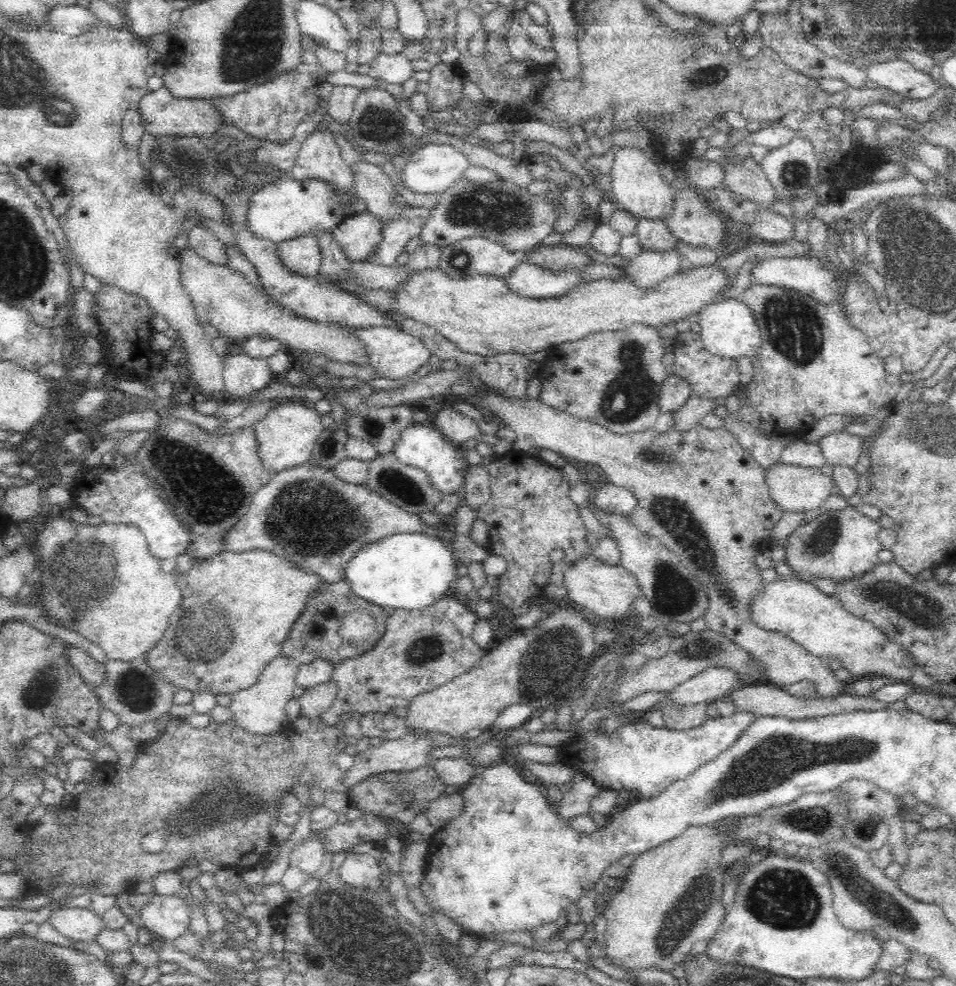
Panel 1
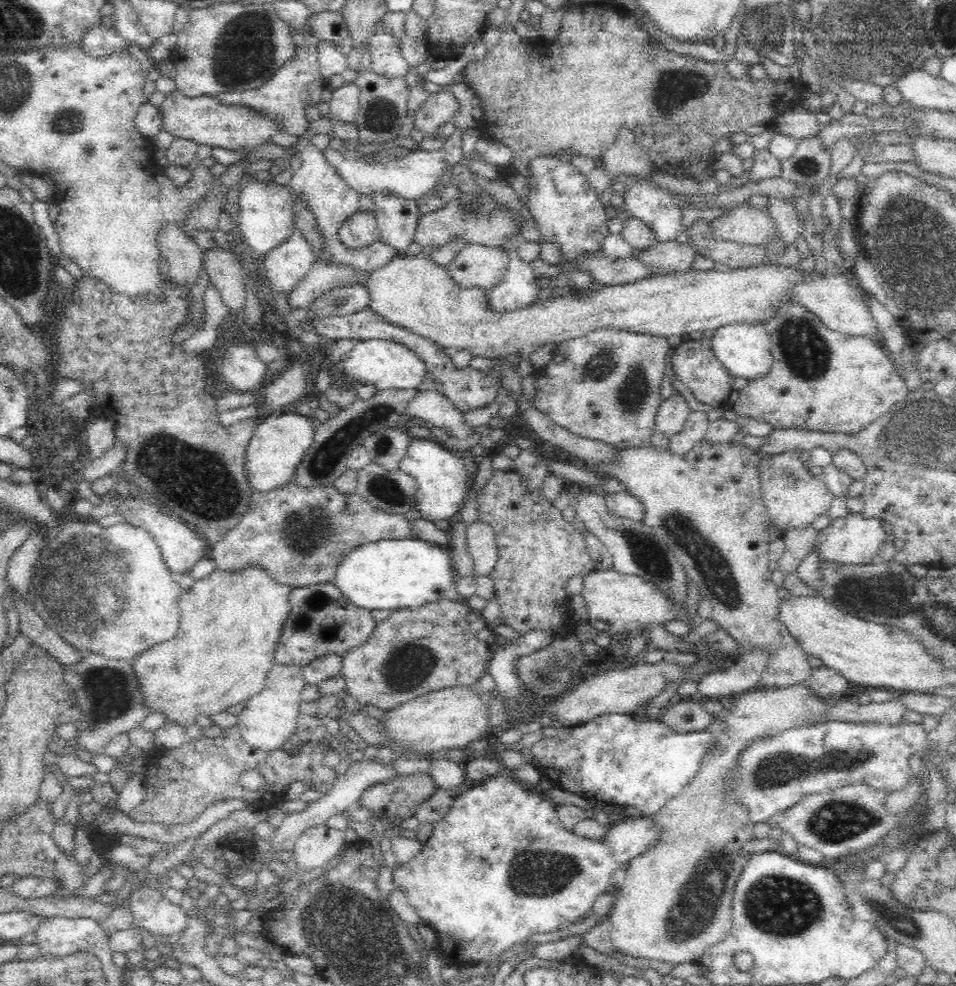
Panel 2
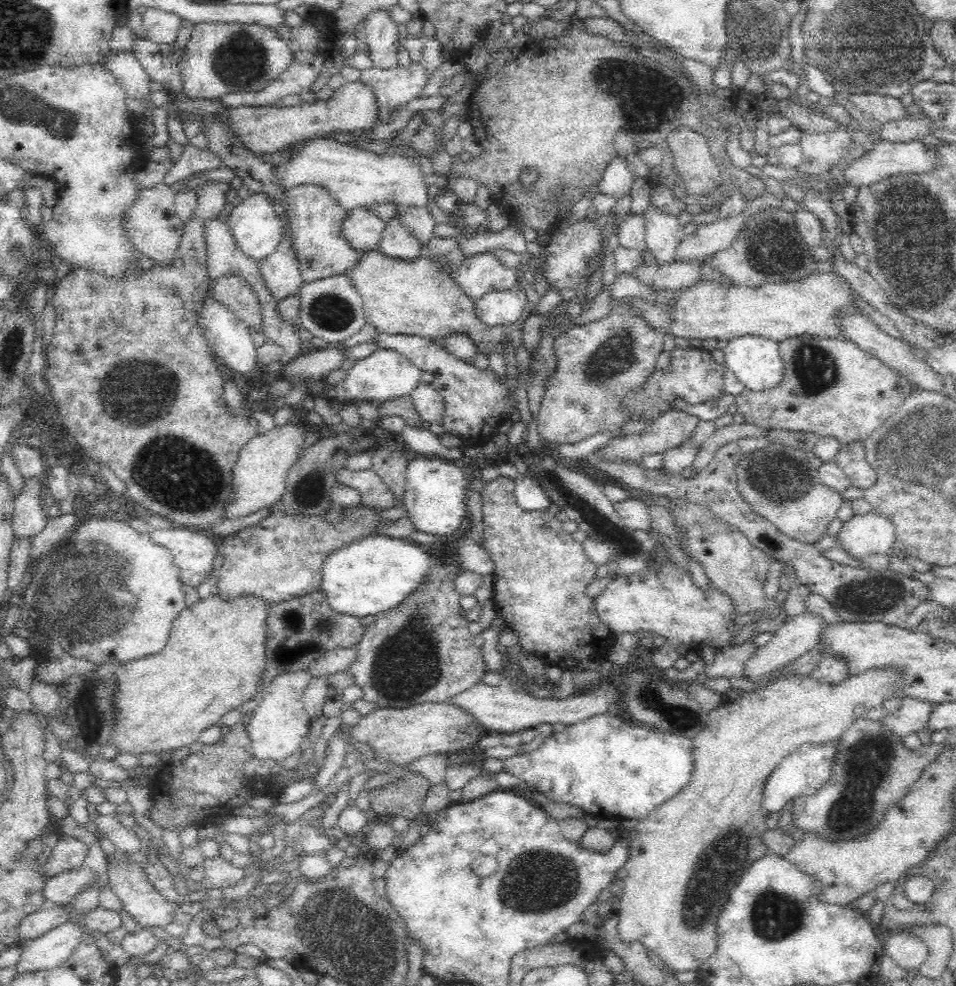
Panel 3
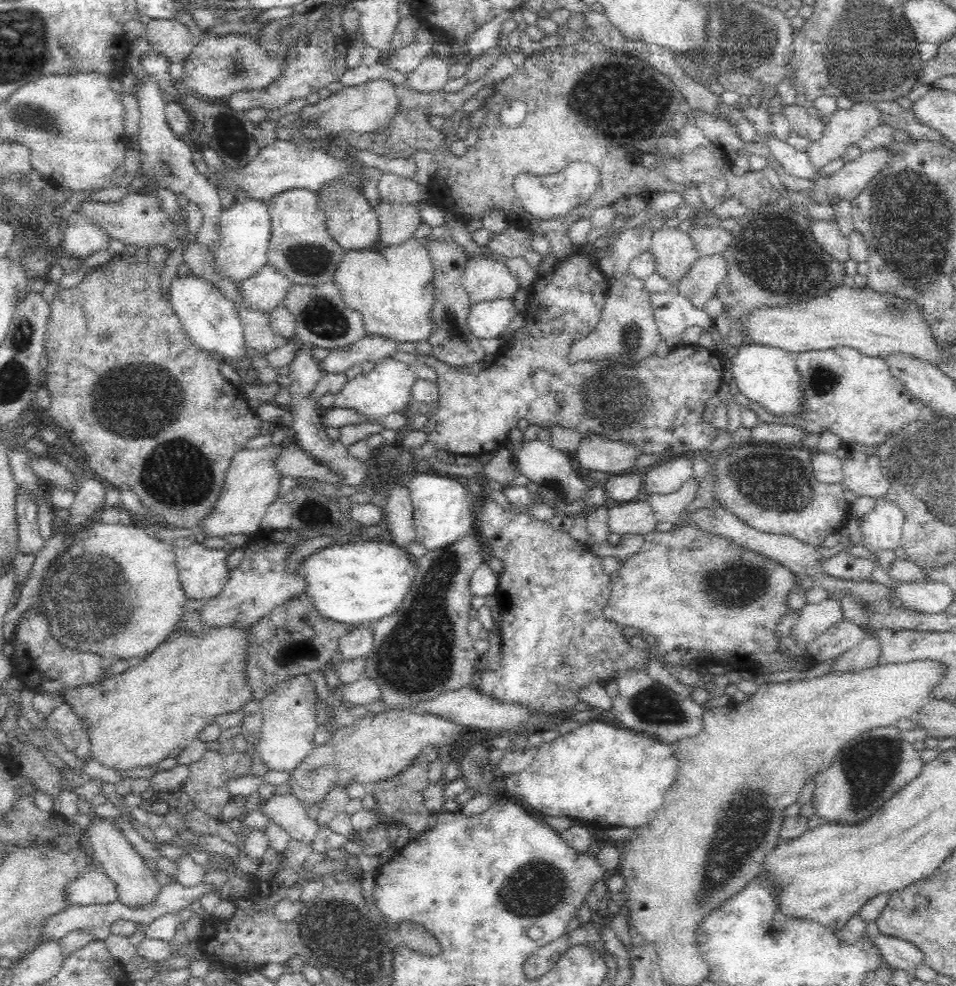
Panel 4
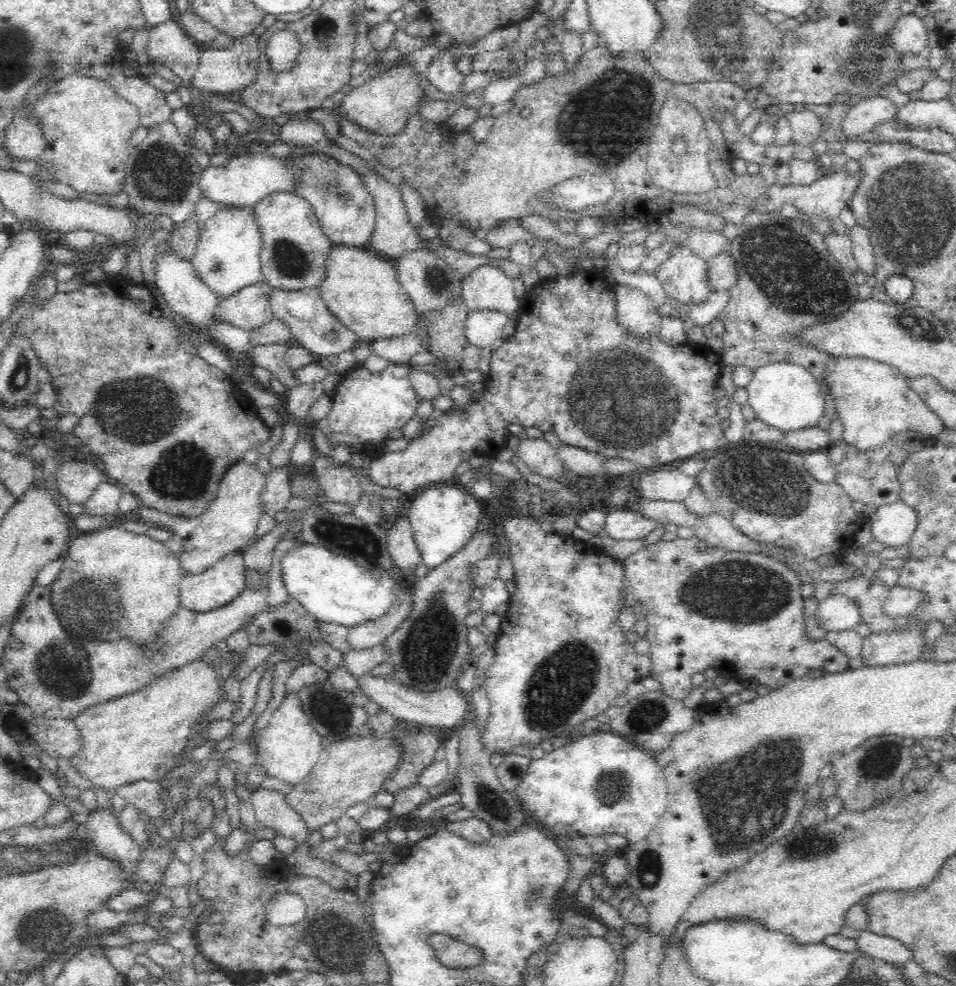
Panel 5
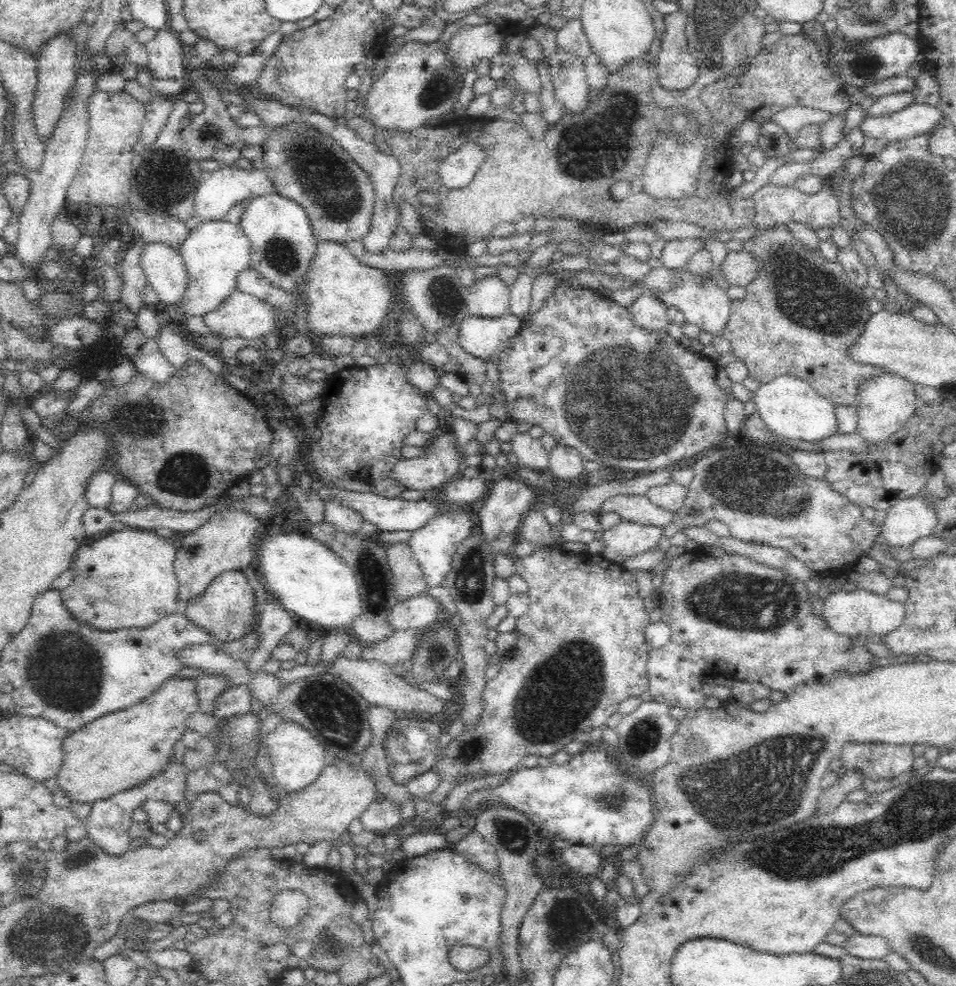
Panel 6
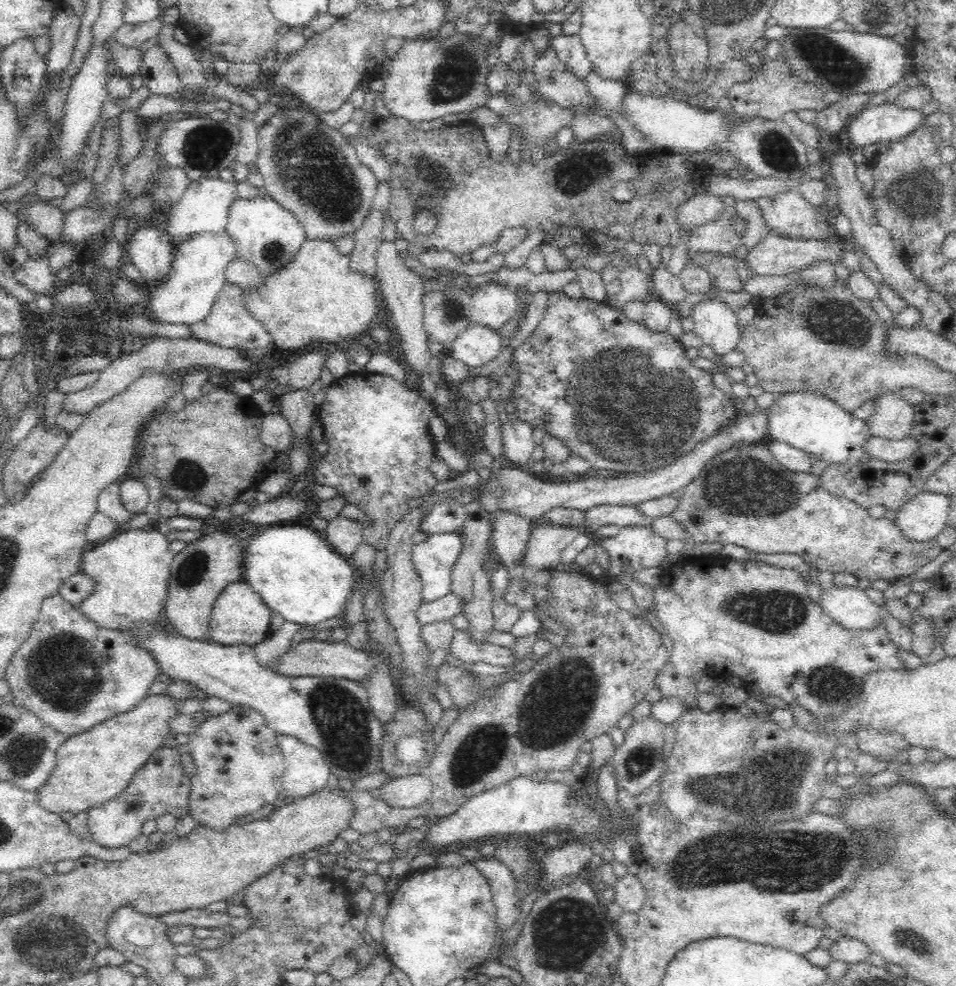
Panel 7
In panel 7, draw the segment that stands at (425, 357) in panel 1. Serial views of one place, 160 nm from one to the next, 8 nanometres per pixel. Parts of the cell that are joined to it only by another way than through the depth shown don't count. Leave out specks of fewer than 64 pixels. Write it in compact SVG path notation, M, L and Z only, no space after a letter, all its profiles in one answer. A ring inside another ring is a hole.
M350 374L333 382L326 400L316 411L322 422L323 442L328 444L328 452L320 454L314 464L316 485L337 489L348 502L363 510L370 518L368 524L364 524L363 542L376 550L385 548L390 529L437 484L429 470L430 463L436 459L436 442L432 440L428 424L440 411L422 393L408 388L404 382L384 374Z

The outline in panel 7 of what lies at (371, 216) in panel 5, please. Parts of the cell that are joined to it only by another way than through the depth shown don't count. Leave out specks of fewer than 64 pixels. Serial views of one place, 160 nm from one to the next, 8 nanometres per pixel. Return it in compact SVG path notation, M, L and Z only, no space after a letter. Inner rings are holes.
M280 109L270 118L267 118L266 122L259 128L257 135L257 159L254 163L257 167L257 172L260 172L263 178L264 188L262 188L262 193L277 200L278 204L281 204L282 207L286 207L294 212L294 215L298 217L298 220L304 226L308 239L332 241L332 238L336 238L336 236L353 235L364 224L366 217L370 214L371 208L373 207L372 202L374 202L376 186L378 186L375 174L358 160L356 151L352 148L347 138L340 134L339 129L332 128L320 122L309 112L300 109Z

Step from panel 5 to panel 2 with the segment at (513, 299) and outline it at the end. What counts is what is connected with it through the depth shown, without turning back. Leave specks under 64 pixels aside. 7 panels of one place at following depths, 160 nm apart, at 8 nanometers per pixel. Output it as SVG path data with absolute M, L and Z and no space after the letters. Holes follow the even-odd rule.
M469 244L461 248L445 268L462 288L480 285L490 290L504 280L509 262L510 258L505 249Z

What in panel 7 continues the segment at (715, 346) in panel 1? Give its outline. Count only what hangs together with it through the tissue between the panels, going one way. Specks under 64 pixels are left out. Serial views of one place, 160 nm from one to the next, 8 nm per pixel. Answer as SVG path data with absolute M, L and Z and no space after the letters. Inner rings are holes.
M800 389L796 392L782 392L767 408L767 434L769 439L788 443L810 453L814 460L830 463L857 463L870 459L861 447L863 440L870 436L866 422L846 413L836 402L819 393Z

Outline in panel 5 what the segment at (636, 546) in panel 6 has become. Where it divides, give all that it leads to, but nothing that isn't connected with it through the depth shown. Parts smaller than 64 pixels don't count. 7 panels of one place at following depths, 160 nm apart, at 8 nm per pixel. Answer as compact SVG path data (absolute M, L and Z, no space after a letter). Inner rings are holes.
M618 508L608 512L603 535L610 536L616 541L640 540L647 537L656 527L658 522L648 519L638 509Z

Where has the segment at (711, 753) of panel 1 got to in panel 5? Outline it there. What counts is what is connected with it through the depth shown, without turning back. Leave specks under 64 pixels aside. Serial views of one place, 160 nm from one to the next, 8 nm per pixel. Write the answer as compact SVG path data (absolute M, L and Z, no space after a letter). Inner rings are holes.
M600 729L585 731L578 740L566 740L563 746L545 751L542 758L531 759L526 776L516 786L513 794L522 809L536 816L550 832L574 837L604 837L618 834L632 844L644 840L648 833L658 825L665 814L667 805L666 779L662 765L656 755L652 755L640 745L614 732Z

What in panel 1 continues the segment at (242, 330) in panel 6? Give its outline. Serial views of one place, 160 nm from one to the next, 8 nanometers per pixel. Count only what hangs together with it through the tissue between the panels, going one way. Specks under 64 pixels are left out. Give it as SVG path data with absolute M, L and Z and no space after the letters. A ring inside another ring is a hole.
M302 235L278 243L280 259L304 275L319 275L322 260L322 246L316 235Z

